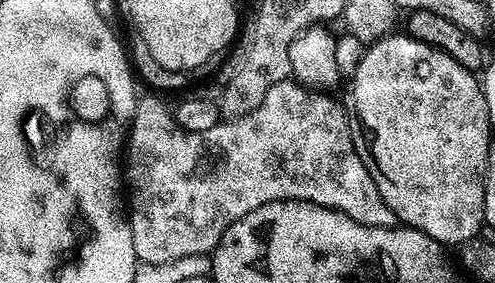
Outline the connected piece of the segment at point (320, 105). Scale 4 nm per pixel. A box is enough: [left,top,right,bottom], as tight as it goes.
[124,79,395,265]

